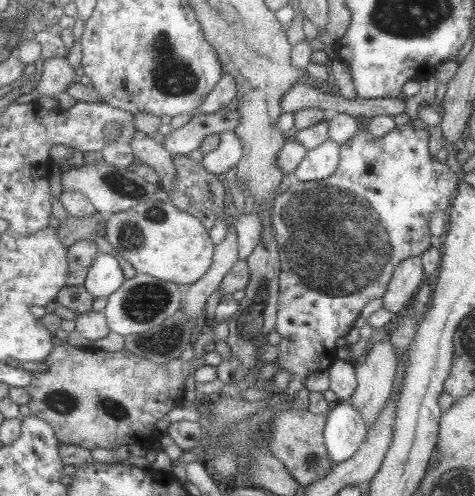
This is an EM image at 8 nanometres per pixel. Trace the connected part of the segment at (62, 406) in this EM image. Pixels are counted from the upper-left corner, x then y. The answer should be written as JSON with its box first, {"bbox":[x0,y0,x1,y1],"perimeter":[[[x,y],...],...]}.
{"bbox":[27,337,205,450],"perimeter":[[[56,337],[56,348],[47,359],[49,370],[35,372],[35,380],[27,388],[32,396],[29,407],[32,414],[46,419],[55,428],[62,444],[74,444],[88,450],[95,448],[116,449],[124,445],[140,445],[143,448],[159,446],[164,435],[162,423],[171,408],[177,406],[176,398],[182,394],[187,376],[198,372],[205,365],[203,358],[182,362],[180,358],[167,364],[155,364],[137,358],[126,350],[118,352],[86,352],[72,346],[67,340]]]}

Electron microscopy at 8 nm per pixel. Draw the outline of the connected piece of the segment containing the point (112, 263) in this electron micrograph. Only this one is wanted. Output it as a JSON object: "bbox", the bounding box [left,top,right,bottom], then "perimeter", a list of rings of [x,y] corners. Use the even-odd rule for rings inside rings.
{"bbox":[84,252,124,299],"perimeter":[[[99,252],[88,271],[84,285],[97,299],[115,293],[124,281],[124,272],[116,256]]]}

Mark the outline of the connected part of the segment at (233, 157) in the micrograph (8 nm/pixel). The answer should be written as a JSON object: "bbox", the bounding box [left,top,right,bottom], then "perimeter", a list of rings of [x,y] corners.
{"bbox":[201,131,243,175],"perimeter":[[[224,131],[220,133],[220,144],[214,150],[204,154],[201,166],[208,172],[219,175],[237,167],[243,152],[242,140],[238,138],[236,131]]]}

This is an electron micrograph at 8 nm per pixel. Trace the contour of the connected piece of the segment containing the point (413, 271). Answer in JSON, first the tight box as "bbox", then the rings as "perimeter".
{"bbox":[382,258,425,314],"perimeter":[[[404,258],[394,269],[390,284],[382,296],[383,307],[394,314],[400,314],[425,281],[422,259]]]}

